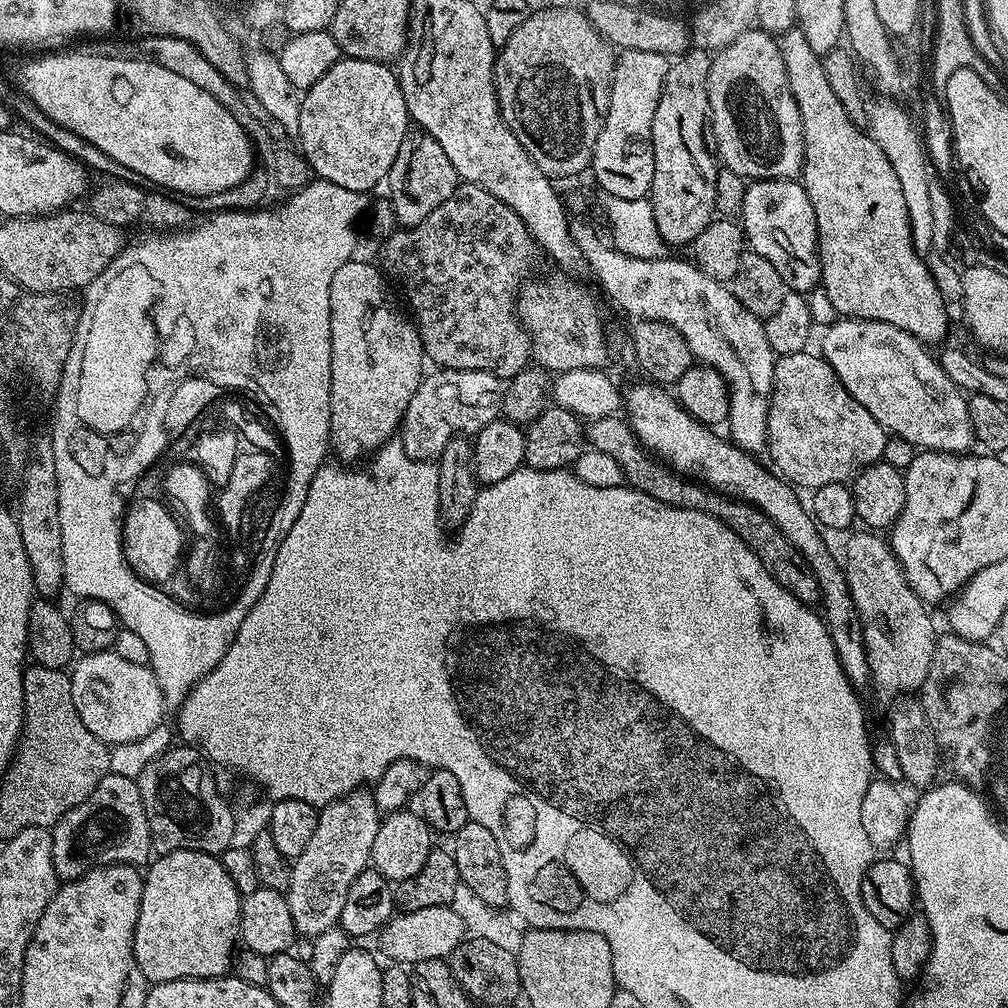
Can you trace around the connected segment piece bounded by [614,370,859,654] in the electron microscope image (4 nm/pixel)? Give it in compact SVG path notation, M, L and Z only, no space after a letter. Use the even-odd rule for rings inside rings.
M639 371L638 376L620 376L614 380L614 396L620 400L620 407L614 415L615 423L620 429L627 433L634 446L648 464L663 470L668 476L672 476L680 484L687 488L693 488L701 497L714 496L725 504L736 508L749 508L756 515L766 518L770 526L798 554L802 554L802 562L812 575L812 583L815 591L820 591L818 595L819 605L824 611L826 622L830 622L830 630L838 642L838 646L846 654L857 651L859 642L859 632L856 629L856 619L854 610L850 602L850 590L846 590L846 578L844 577L844 566L839 555L832 553L832 548L828 545L829 533L820 527L820 523L810 514L805 493L796 485L791 484L782 474L776 470L762 457L754 454L731 436L728 430L710 423L706 418L702 418L692 407L686 403L678 391L677 385L670 380L663 380L660 376L655 376L653 372Z

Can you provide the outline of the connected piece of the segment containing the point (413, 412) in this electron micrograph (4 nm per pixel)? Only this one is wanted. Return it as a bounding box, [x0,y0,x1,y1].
[398,367,504,462]

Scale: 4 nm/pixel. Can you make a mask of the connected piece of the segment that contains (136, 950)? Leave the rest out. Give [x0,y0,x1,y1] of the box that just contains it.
[132,850,246,989]

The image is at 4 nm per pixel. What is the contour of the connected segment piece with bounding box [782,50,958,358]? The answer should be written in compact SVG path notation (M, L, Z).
M799 50L785 51L784 77L798 102L804 133L808 143L808 169L804 171L803 191L816 215L816 239L820 261L824 264L824 291L841 321L854 324L876 324L889 328L914 341L927 356L941 358L958 339L954 301L946 298L944 289L918 250L913 233L913 214L906 202L906 190L898 182L898 174L890 170L890 162L882 158L878 146L865 133L854 130L842 110L830 98L820 81L817 64Z

